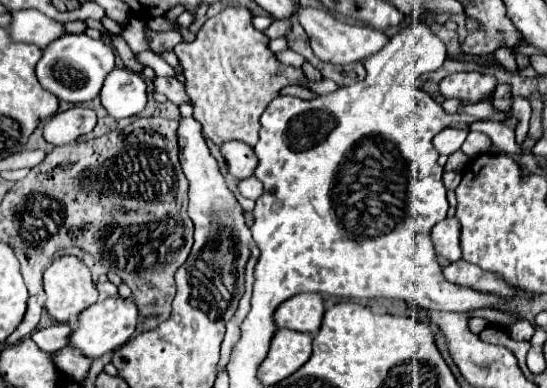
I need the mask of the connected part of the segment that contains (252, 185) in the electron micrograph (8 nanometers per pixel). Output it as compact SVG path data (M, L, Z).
M248 177L248 179L240 181L238 189L240 189L240 193L242 193L244 197L248 197L248 199L252 199L252 201L256 201L256 199L262 195L262 183L260 183L256 177Z

